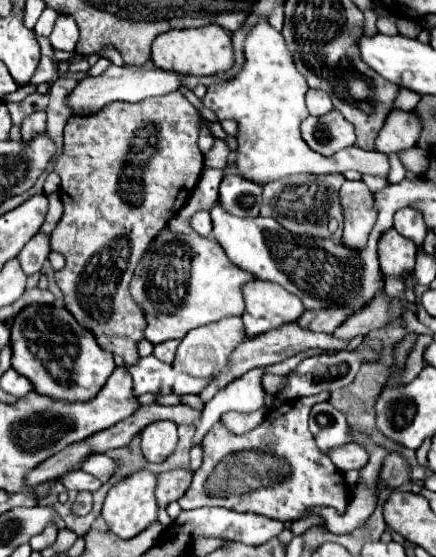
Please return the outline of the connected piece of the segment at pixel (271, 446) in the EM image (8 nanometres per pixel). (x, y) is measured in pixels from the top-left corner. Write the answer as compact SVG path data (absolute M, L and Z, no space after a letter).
M327 392L289 400L279 410L267 410L265 420L247 434L231 434L221 422L217 422L203 438L203 464L193 474L191 488L177 500L183 510L203 508L203 506L221 506L233 512L255 512L275 520L299 520L313 506L333 506L337 512L345 512L349 504L349 490L343 478L343 472L331 464L331 460L317 448L315 438L307 426L309 410L317 402L325 402L329 398Z

